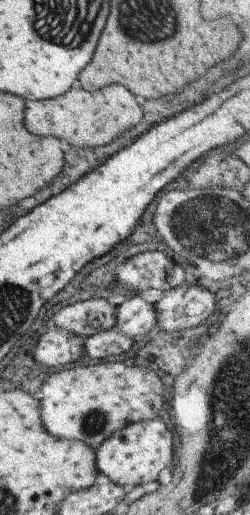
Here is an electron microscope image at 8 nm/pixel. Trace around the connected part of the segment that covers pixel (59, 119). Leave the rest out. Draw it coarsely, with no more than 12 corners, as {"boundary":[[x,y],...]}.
{"boundary":[[120,85],[26,101],[26,129],[78,149],[142,121]]}

